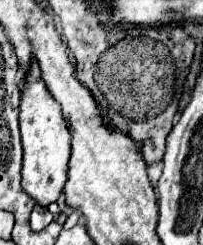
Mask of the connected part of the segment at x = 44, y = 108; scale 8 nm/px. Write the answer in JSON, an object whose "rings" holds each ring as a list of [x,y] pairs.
{"rings":[[[36,59],[30,61],[30,69],[26,71],[26,77],[22,81],[20,131],[22,131],[22,149],[24,149],[22,187],[42,207],[48,207],[50,203],[54,203],[60,197],[62,187],[66,183],[70,135],[68,135],[66,121],[62,117],[60,105],[52,99],[50,91],[46,89],[44,79],[40,77],[40,69],[38,69]]]}

